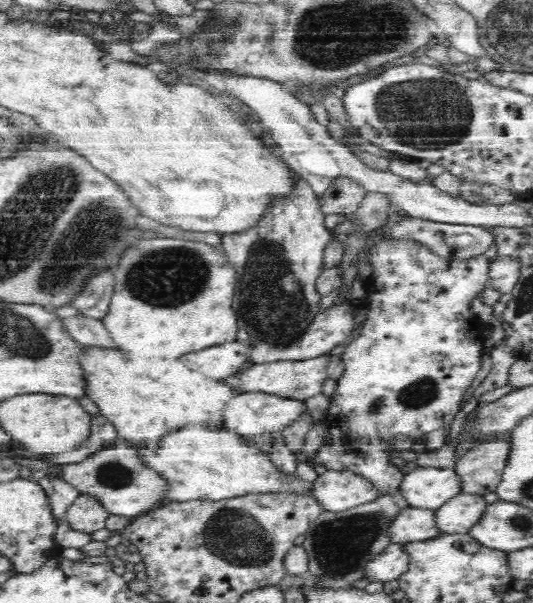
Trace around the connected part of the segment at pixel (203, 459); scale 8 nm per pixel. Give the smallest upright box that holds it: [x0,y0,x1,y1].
[141,426,316,503]

